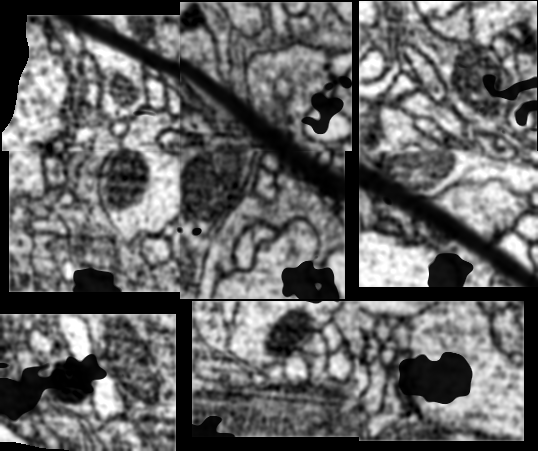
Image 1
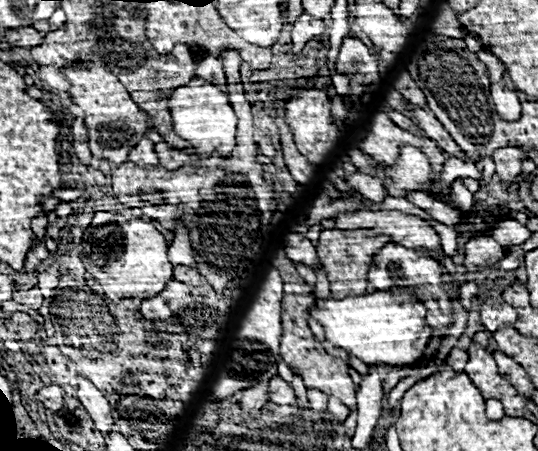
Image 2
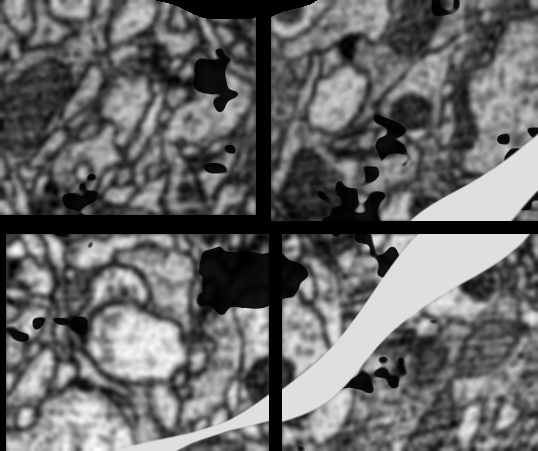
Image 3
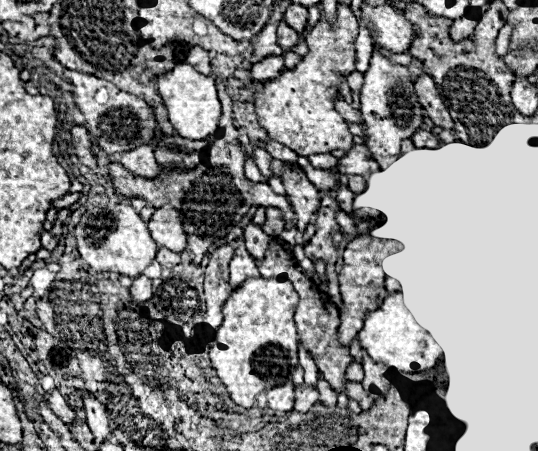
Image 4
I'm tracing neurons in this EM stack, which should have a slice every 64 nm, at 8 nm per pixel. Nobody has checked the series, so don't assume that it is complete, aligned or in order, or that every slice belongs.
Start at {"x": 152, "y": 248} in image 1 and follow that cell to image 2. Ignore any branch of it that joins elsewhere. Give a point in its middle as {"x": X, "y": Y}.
{"x": 155, "y": 309}

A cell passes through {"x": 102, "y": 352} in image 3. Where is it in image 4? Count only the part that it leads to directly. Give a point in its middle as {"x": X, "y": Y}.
{"x": 409, "y": 332}

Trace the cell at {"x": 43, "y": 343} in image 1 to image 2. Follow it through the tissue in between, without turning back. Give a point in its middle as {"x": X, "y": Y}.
{"x": 50, "y": 396}

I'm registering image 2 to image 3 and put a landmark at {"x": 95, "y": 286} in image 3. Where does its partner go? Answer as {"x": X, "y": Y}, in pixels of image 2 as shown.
{"x": 423, "y": 267}

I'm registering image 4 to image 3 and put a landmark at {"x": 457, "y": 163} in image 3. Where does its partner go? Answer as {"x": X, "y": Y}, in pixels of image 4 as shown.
{"x": 68, "y": 179}

